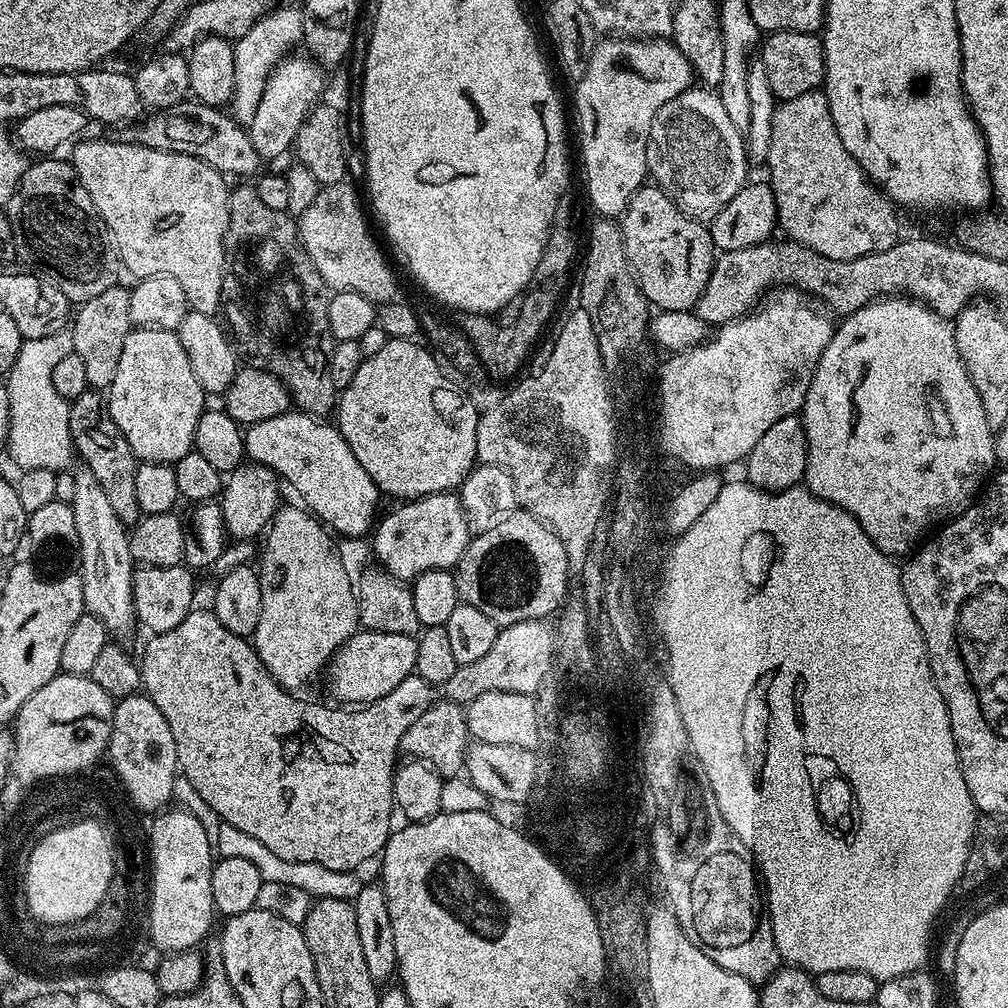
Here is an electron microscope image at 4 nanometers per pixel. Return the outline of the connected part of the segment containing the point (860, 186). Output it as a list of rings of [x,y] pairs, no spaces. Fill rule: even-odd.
[[[823,91],[807,92],[777,107],[766,168],[772,175],[778,224],[787,239],[831,260],[890,250],[901,239],[897,209],[842,146]]]

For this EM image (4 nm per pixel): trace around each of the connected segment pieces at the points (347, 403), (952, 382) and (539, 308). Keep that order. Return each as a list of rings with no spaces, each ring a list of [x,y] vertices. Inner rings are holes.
[[[389,338],[386,346],[382,346],[382,350],[378,350],[378,354],[366,356],[358,366],[358,372],[354,374],[354,378],[350,378],[350,386],[346,386],[339,393],[338,407],[334,412],[335,423],[340,429],[342,438],[346,438],[350,450],[354,450],[354,458],[358,458],[358,462],[362,462],[366,474],[370,474],[370,478],[374,478],[376,487],[385,497],[397,496],[395,499],[400,502],[418,500],[421,496],[429,496],[435,492],[452,492],[459,489],[465,478],[468,477],[468,473],[477,463],[476,427],[480,421],[477,408],[471,404],[468,397],[456,384],[445,379],[445,374],[440,369],[438,362],[432,357],[431,351],[423,343],[421,343],[422,345],[416,343],[415,339],[394,340]]]
[[[885,298],[862,306],[862,310],[843,317],[839,323],[835,325],[830,342],[814,370],[814,378],[804,399],[802,419],[808,443],[808,461],[803,483],[814,496],[847,510],[860,523],[862,530],[866,530],[878,550],[893,558],[901,558],[900,556],[904,555],[907,557],[933,529],[961,516],[968,509],[968,505],[977,499],[978,493],[985,487],[998,464],[994,433],[986,422],[986,410],[982,410],[978,390],[974,390],[966,374],[966,366],[958,354],[953,325],[945,317],[932,312],[919,300]]]
[[[523,293],[498,312],[469,312],[459,317],[461,331],[471,340],[479,360],[496,380],[514,375],[523,366],[554,310],[553,300],[544,295],[547,293],[530,293]]]

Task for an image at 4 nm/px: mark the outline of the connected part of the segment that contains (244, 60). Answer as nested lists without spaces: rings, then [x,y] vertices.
[[[277,6],[267,12],[262,19],[254,22],[246,34],[234,44],[234,94],[230,101],[230,115],[237,123],[245,126],[252,123],[254,110],[262,102],[266,82],[277,64],[293,51],[295,44],[304,39],[304,14],[299,7],[283,8]]]

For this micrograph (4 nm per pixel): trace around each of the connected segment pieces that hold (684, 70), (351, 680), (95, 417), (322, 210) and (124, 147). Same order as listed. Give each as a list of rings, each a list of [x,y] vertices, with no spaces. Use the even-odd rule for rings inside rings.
[[[604,38],[597,43],[586,74],[575,85],[576,124],[580,127],[580,160],[588,183],[588,200],[604,218],[616,218],[632,201],[632,195],[649,179],[648,135],[654,118],[670,98],[693,87],[692,64],[668,38]]]
[[[357,630],[336,651],[336,655],[332,657],[326,668],[328,684],[332,687],[333,694],[340,699],[337,701],[344,706],[363,706],[390,694],[390,690],[398,686],[398,682],[402,682],[416,671],[418,658],[416,641],[416,636],[406,634],[382,634]]]
[[[89,390],[71,401],[68,413],[70,414],[70,434],[75,455],[82,459],[83,467],[89,468],[98,478],[98,486],[102,486],[110,506],[118,514],[118,518],[126,526],[131,526],[140,519],[142,513],[138,506],[138,497],[134,495],[134,478],[136,455],[130,450],[130,442],[118,430],[114,418],[110,418],[107,399],[99,391]]]
[[[348,183],[321,187],[314,202],[310,202],[310,206],[306,206],[304,213],[298,217],[300,241],[329,289],[357,292],[377,306],[395,301],[396,280],[392,277],[392,268],[380,253],[375,238],[368,233],[356,188]]]
[[[88,140],[85,144],[77,143],[71,149],[73,152],[70,163],[82,186],[86,186],[86,194],[90,194],[102,222],[106,222],[121,265],[127,271],[129,268],[136,278],[170,274],[170,278],[176,279],[182,285],[182,290],[186,290],[191,311],[215,317],[221,307],[229,181],[218,170],[190,154],[150,150],[141,144],[117,140]]]

